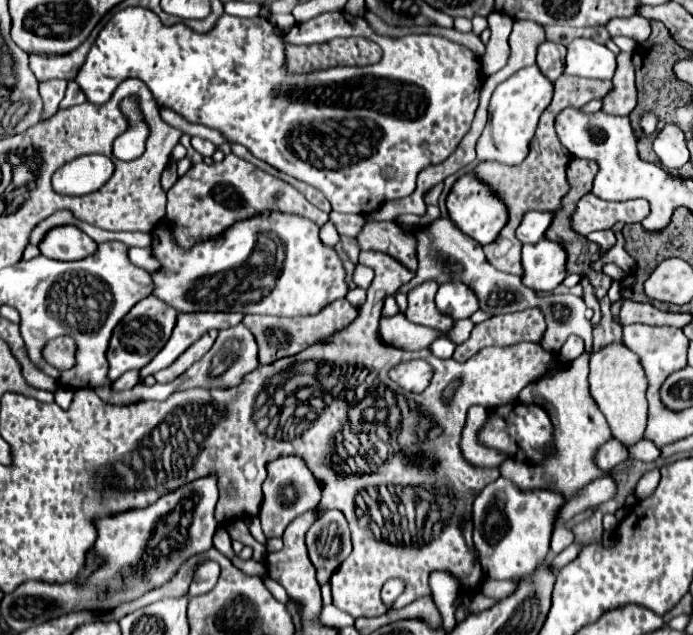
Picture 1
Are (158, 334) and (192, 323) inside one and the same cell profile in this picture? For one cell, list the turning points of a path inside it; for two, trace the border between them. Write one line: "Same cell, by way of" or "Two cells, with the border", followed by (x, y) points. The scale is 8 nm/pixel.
Two cells, with the border (139, 371), (151, 363), (158, 355), (158, 352), (165, 348), (176, 325), (179, 313)

